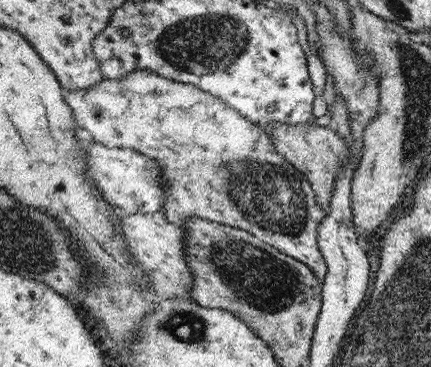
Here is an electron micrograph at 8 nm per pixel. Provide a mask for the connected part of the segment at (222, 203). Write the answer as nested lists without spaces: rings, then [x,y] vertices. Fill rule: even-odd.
[[[144,70],[135,71],[120,79],[105,79],[102,83],[95,84],[94,87],[89,88],[89,90],[64,91],[64,98],[65,101],[68,102],[69,108],[73,110],[75,124],[80,128],[88,130],[95,140],[92,143],[86,140],[83,142],[79,141],[78,144],[86,153],[90,152],[88,152],[88,146],[84,146],[84,144],[102,143],[120,148],[130,148],[137,153],[158,161],[162,170],[162,178],[164,178],[162,185],[167,192],[165,194],[165,206],[162,211],[166,213],[168,219],[174,224],[182,227],[191,216],[197,216],[204,220],[240,228],[246,232],[250,232],[253,239],[257,239],[257,241],[263,244],[269,244],[280,252],[288,253],[290,256],[304,261],[322,281],[325,279],[325,276],[328,274],[328,265],[325,263],[325,257],[318,244],[318,227],[321,226],[321,222],[325,219],[327,212],[316,200],[316,193],[313,191],[305,174],[300,173],[300,171],[294,168],[294,166],[285,159],[285,156],[277,151],[277,147],[271,136],[257,124],[254,124],[249,118],[242,116],[238,111],[234,110],[234,108],[231,108],[228,104],[225,104],[224,101],[220,100],[220,98],[213,96],[212,93],[204,92],[204,90],[201,90],[201,88],[193,84],[170,81],[165,77],[159,77],[157,73],[146,72]]]

